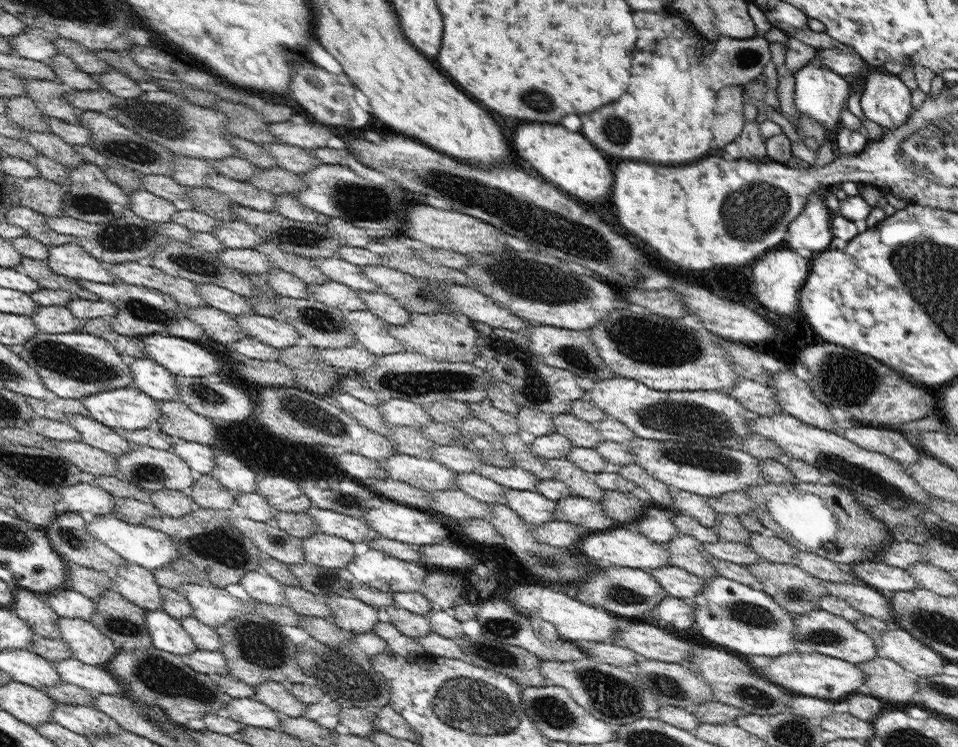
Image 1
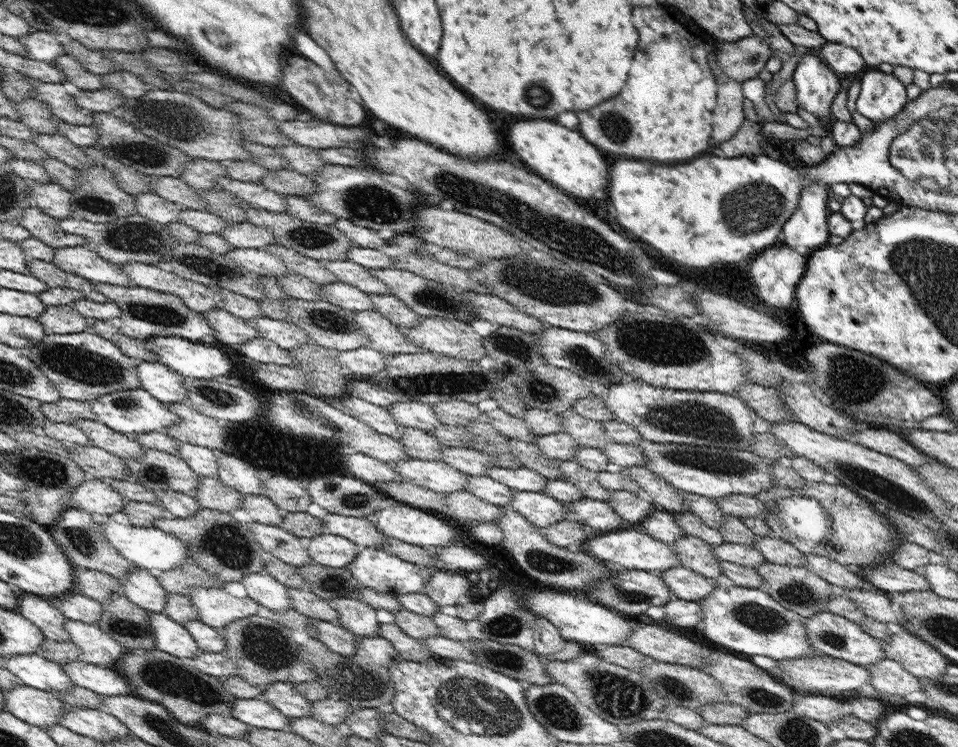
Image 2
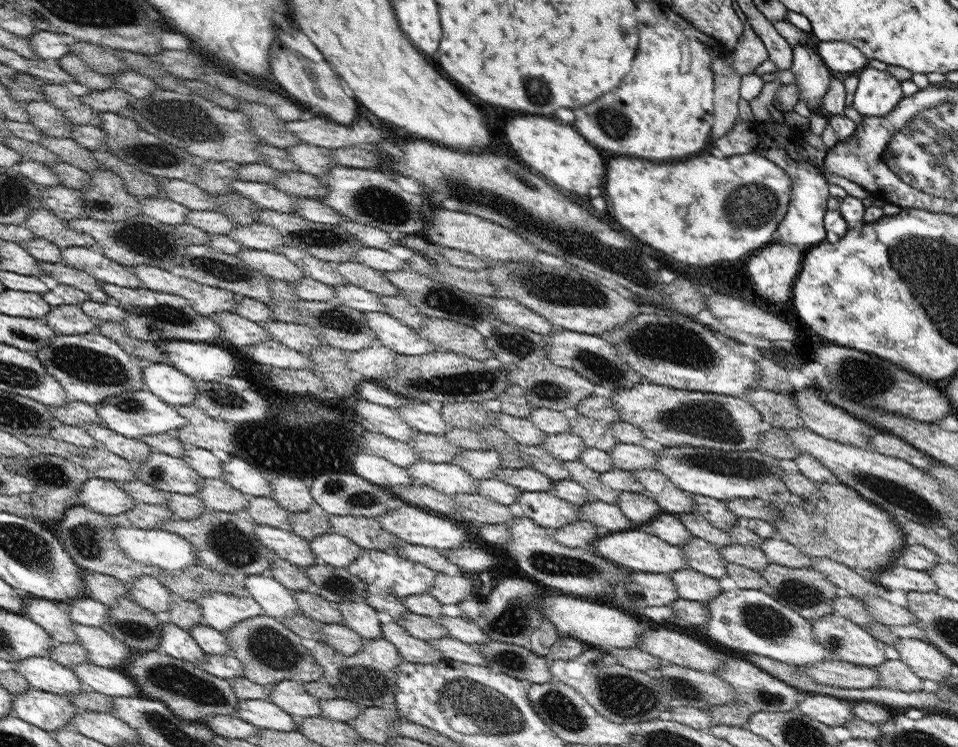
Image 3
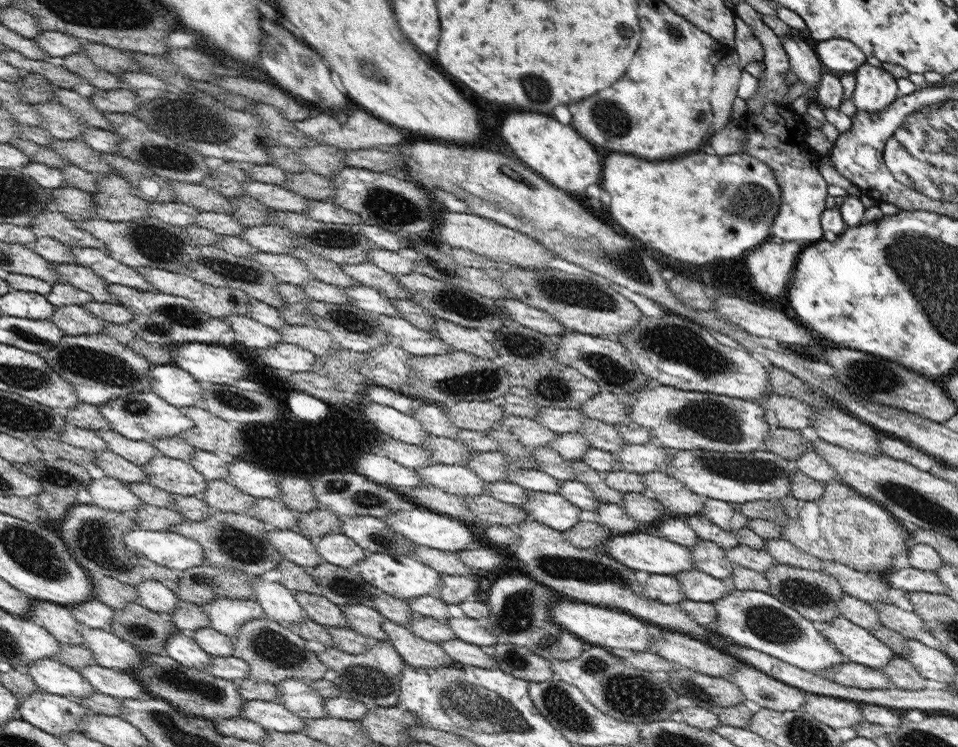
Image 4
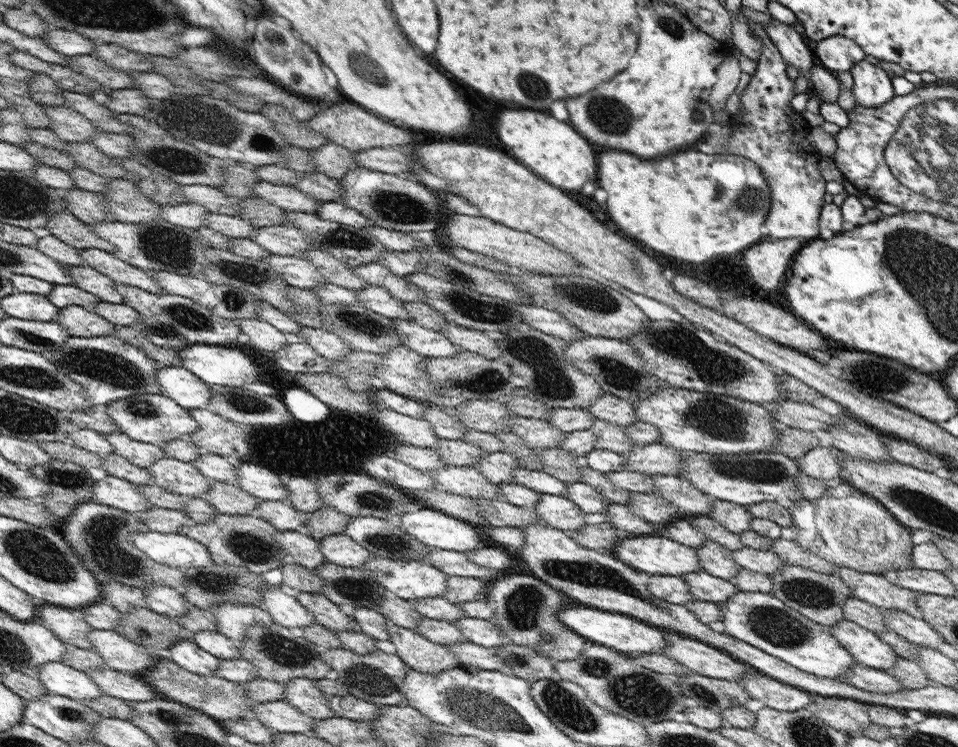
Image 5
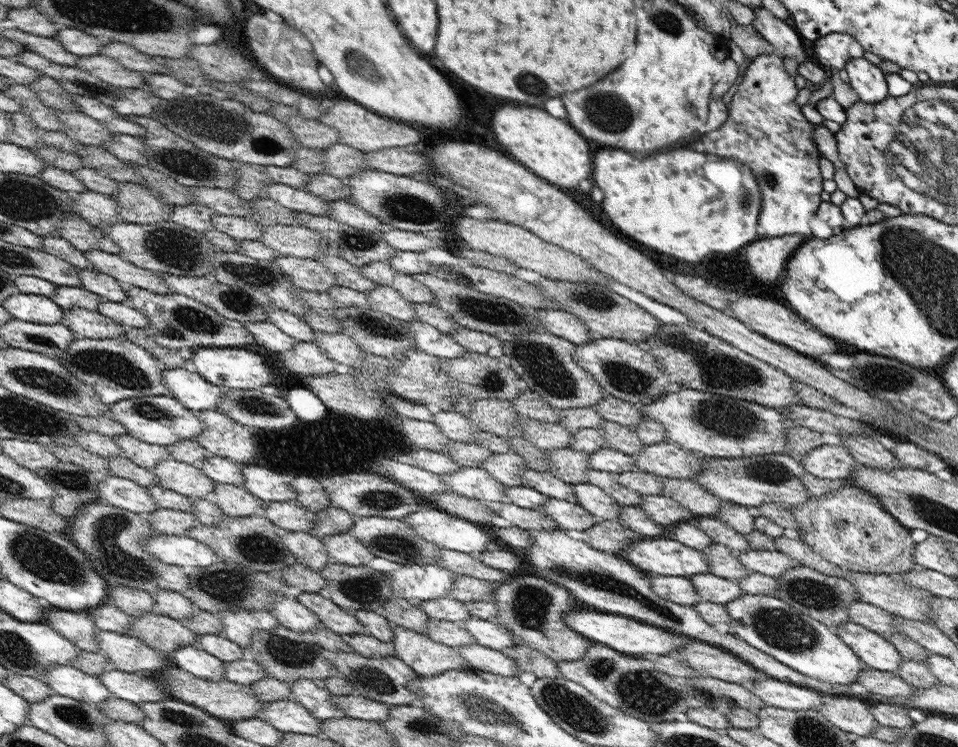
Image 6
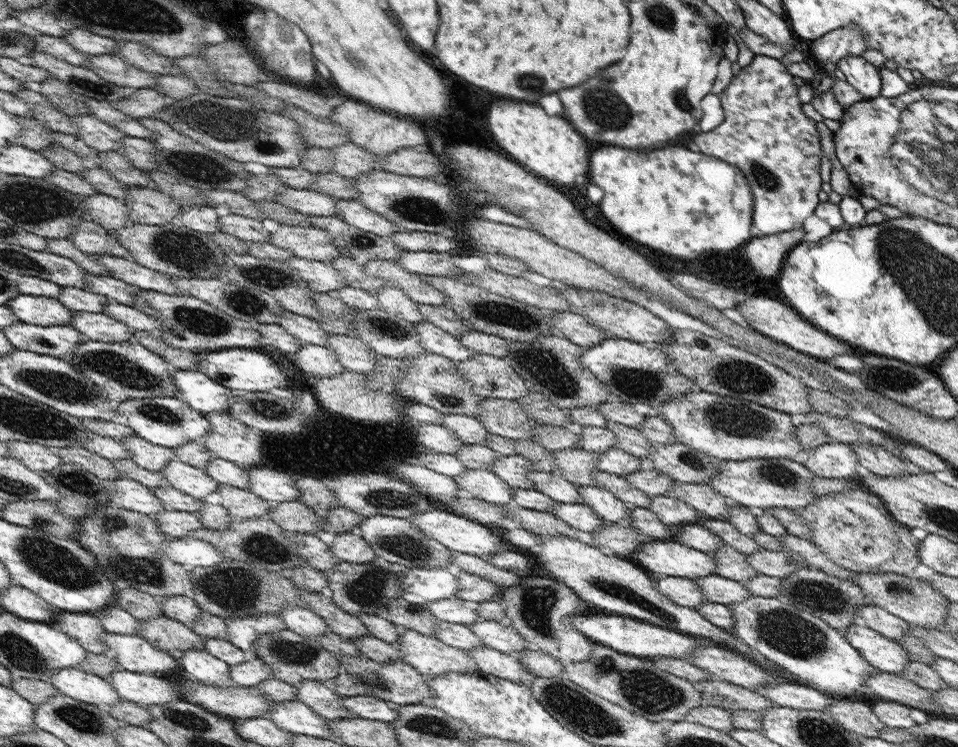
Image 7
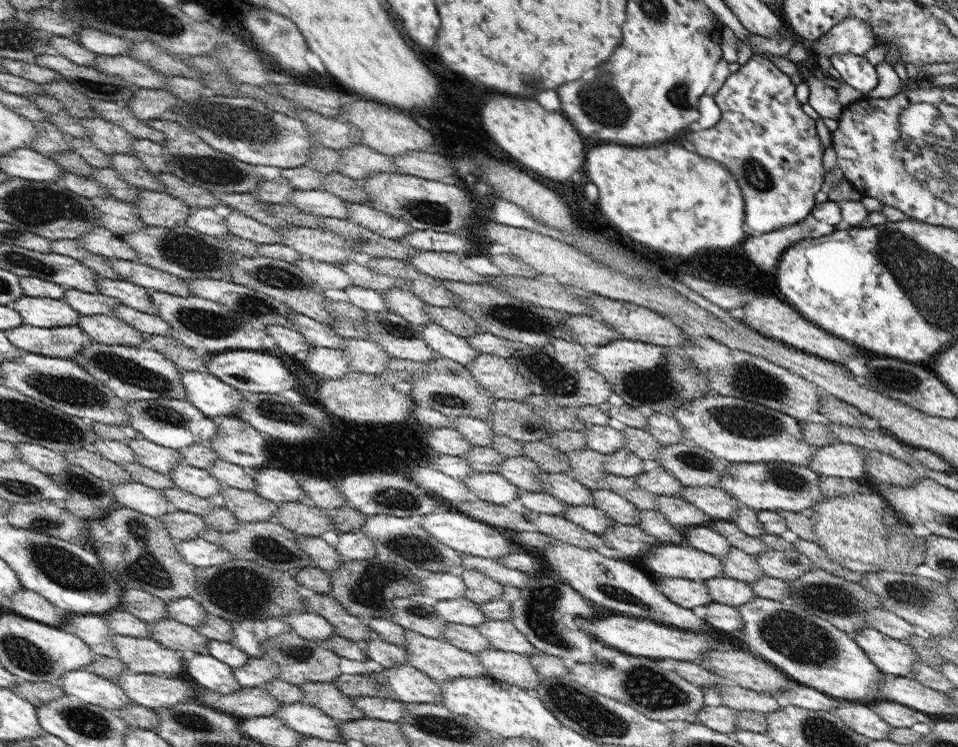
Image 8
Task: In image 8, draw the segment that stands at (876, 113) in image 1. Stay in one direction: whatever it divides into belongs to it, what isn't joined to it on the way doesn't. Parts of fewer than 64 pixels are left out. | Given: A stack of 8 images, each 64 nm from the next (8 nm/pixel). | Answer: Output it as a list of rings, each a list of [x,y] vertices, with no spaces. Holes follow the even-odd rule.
[[[850,53],[827,54],[826,64],[839,73],[840,81],[863,94],[877,87],[878,79],[875,68],[863,56]]]

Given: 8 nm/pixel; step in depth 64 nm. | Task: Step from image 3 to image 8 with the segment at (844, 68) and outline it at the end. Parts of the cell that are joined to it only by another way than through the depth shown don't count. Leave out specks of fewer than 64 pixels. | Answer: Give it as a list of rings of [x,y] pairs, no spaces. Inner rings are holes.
[[[843,18],[819,39],[826,54],[841,55],[850,53],[863,56],[874,46],[871,28],[857,18]]]

